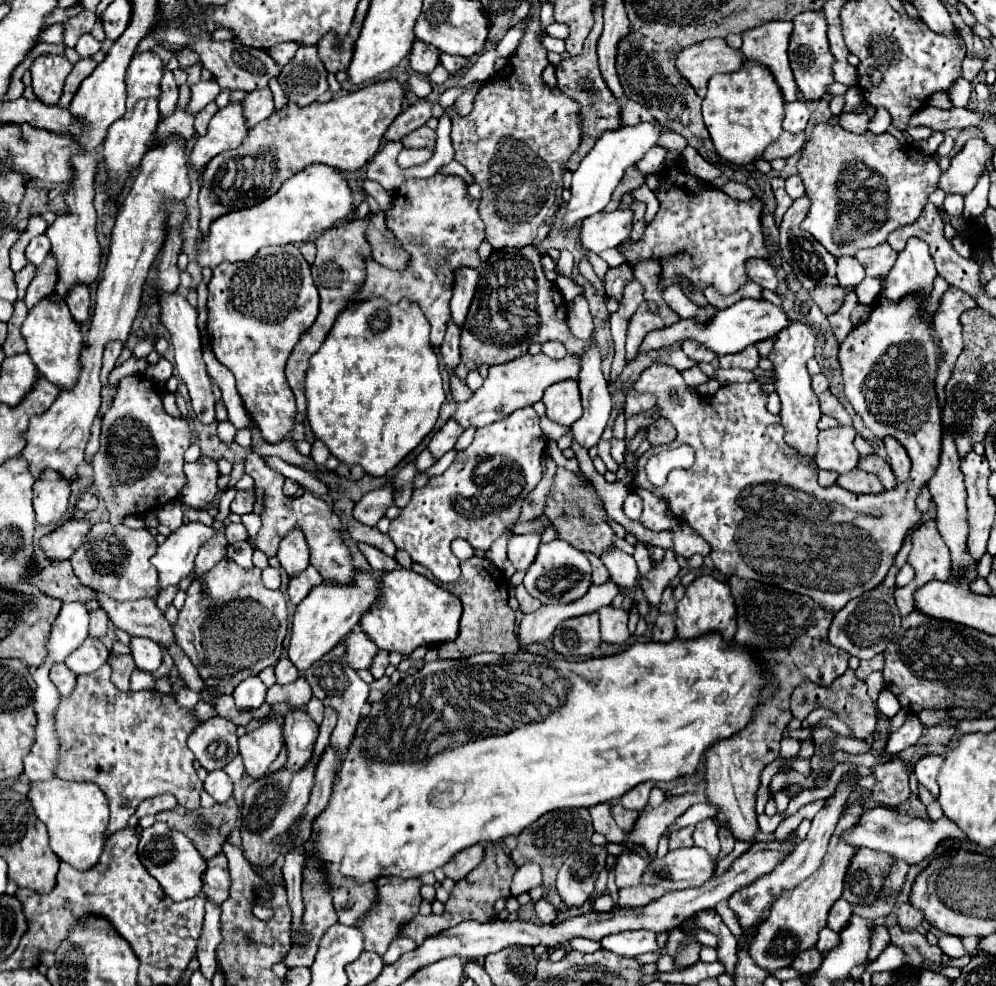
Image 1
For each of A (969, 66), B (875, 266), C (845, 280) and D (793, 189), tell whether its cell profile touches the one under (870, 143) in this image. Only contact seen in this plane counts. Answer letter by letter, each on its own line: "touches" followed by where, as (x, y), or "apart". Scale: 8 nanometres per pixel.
A: apart
B: touches (869, 247)
C: touches (845, 255)
D: touches (802, 182)

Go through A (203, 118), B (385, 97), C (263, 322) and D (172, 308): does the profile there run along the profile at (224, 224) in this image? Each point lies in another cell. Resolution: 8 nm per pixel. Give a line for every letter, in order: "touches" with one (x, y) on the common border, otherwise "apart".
A: apart
B: touches (276, 192)
C: touches (255, 253)
D: apart

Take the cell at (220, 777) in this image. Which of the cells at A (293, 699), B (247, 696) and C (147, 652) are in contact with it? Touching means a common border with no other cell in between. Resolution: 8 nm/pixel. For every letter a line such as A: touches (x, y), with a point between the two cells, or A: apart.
A: apart
B: apart
C: apart

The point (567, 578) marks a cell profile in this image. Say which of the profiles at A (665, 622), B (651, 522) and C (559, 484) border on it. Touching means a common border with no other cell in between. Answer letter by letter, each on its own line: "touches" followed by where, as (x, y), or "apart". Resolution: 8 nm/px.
A: apart
B: apart
C: touches (572, 545)

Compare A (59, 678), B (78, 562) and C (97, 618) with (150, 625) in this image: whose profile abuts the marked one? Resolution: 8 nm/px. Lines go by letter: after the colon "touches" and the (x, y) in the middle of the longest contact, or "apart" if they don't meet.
A: apart
B: touches (123, 600)
C: touches (105, 612)

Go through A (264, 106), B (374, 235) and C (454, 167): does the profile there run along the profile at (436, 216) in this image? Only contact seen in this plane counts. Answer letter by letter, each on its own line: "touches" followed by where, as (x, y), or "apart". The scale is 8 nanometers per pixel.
A: apart
B: touches (396, 243)
C: touches (453, 175)

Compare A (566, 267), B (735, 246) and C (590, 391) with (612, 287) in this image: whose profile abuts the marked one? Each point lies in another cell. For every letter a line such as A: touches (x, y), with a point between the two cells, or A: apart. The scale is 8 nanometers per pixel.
A: apart
B: touches (631, 268)
C: apart

